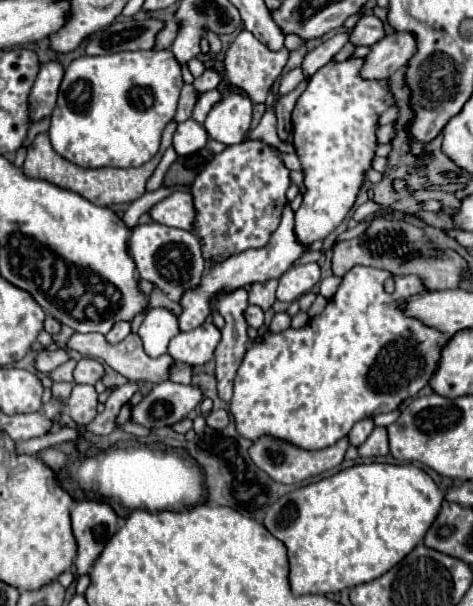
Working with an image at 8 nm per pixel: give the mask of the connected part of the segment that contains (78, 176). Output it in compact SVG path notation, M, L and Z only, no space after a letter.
M170 122L162 134L162 144L160 144L160 152L146 162L144 166L138 168L80 168L72 162L68 162L66 158L62 158L60 154L54 152L48 134L38 134L36 140L32 142L32 146L28 146L28 154L26 154L26 162L22 166L24 174L30 178L42 178L46 182L52 182L60 188L72 190L76 194L80 194L82 198L90 200L92 204L98 206L114 206L114 204L130 204L134 200L138 200L144 192L146 192L146 182L150 180L150 176L154 174L162 154L166 152L168 146L172 146L172 134L174 134L176 122Z

